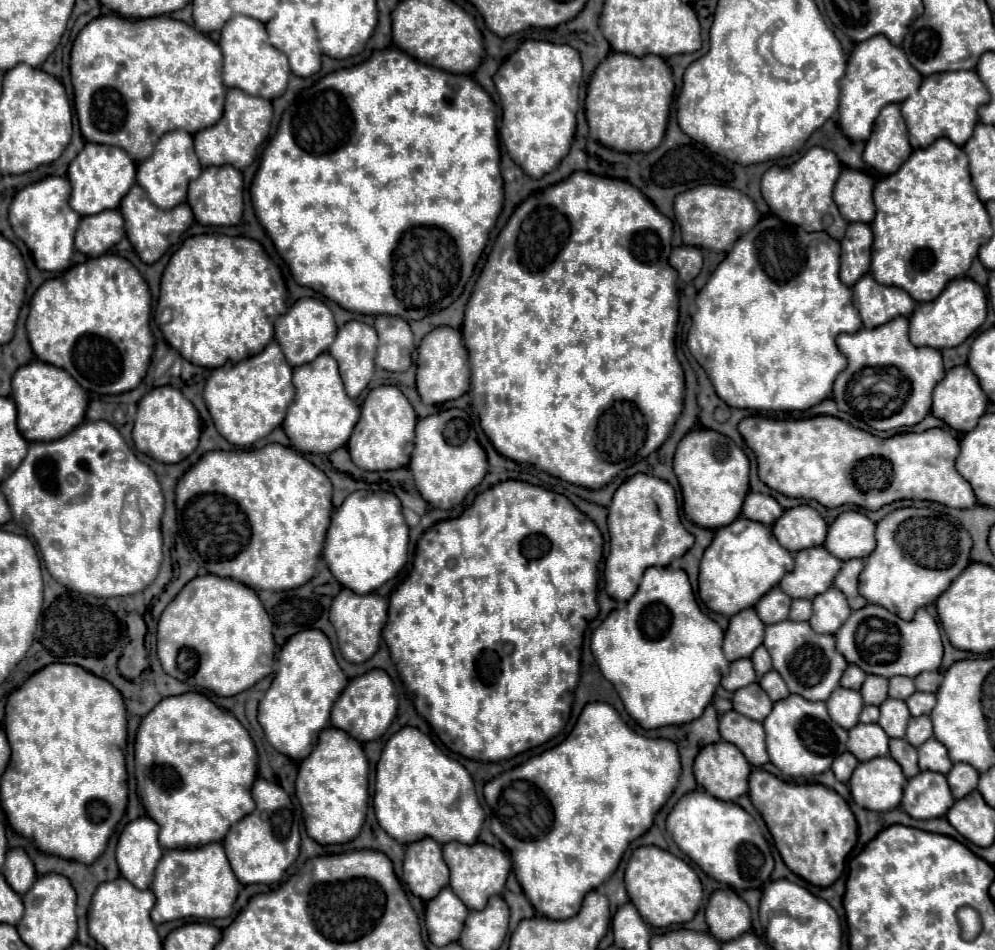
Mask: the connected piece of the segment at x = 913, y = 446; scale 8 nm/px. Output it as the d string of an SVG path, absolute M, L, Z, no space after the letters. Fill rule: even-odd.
M749 416L739 422L739 432L747 446L755 452L759 464L759 478L773 490L789 498L817 500L825 508L837 508L843 504L855 504L865 510L879 510L895 500L931 500L951 508L973 508L977 504L971 484L955 470L955 458L959 456L959 440L947 430L931 428L921 434L907 432L887 440L877 438L865 430L859 430L833 416L815 416L807 420L769 420L761 416Z

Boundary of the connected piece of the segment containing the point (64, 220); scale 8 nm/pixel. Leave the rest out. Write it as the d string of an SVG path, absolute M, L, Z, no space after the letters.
M49 176L41 182L29 184L19 190L9 206L9 224L13 232L27 244L33 254L35 266L47 272L65 272L71 266L73 236L81 216L67 204L71 196L71 184L67 178Z

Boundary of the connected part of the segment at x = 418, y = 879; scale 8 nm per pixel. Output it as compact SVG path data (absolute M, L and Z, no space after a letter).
M423 838L407 846L403 880L411 894L421 900L435 898L439 890L449 884L449 868L443 860L441 846L435 840Z

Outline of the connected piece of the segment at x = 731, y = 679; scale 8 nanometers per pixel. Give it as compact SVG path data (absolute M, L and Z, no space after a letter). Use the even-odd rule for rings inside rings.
M743 658L743 660L735 660L731 664L731 672L721 680L721 686L729 692L735 692L739 688L745 688L747 684L755 682L757 680L757 674L753 670L753 664L749 658Z

